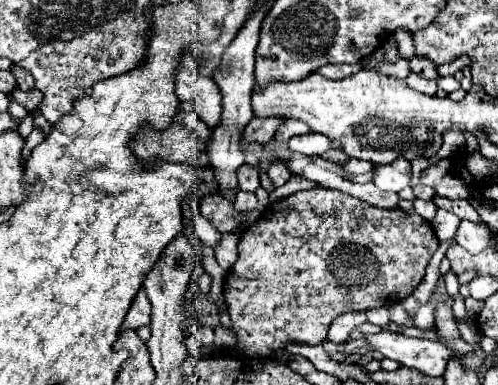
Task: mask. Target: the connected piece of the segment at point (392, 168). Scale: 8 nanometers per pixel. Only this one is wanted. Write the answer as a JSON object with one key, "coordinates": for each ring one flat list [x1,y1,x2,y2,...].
{"coordinates":[[396,158,394,162,390,162,386,166,374,164,374,178,372,178,372,182,380,190,400,192,402,188,408,186,410,178,412,178,412,164,406,158]]}

